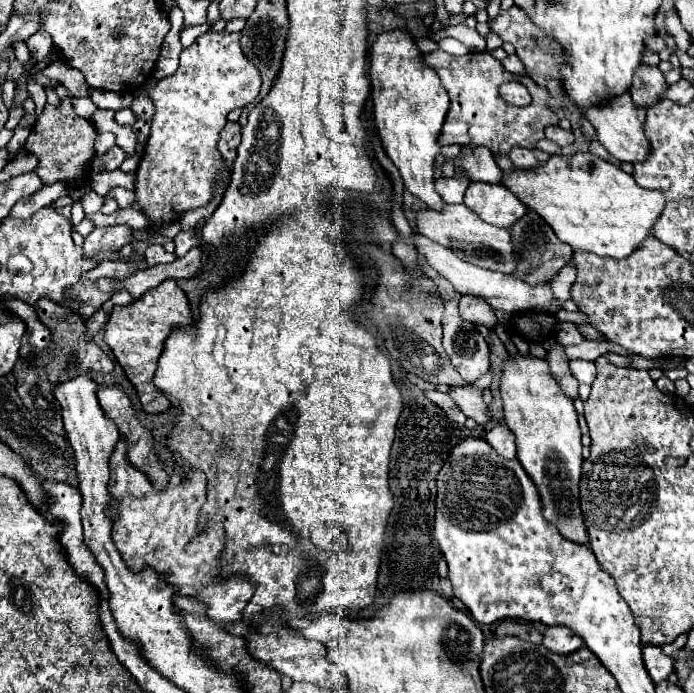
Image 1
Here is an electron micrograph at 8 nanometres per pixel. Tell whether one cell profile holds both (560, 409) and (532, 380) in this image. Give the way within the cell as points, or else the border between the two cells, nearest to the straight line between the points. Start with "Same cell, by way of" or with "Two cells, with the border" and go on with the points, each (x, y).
Same cell, by way of (541, 400)

